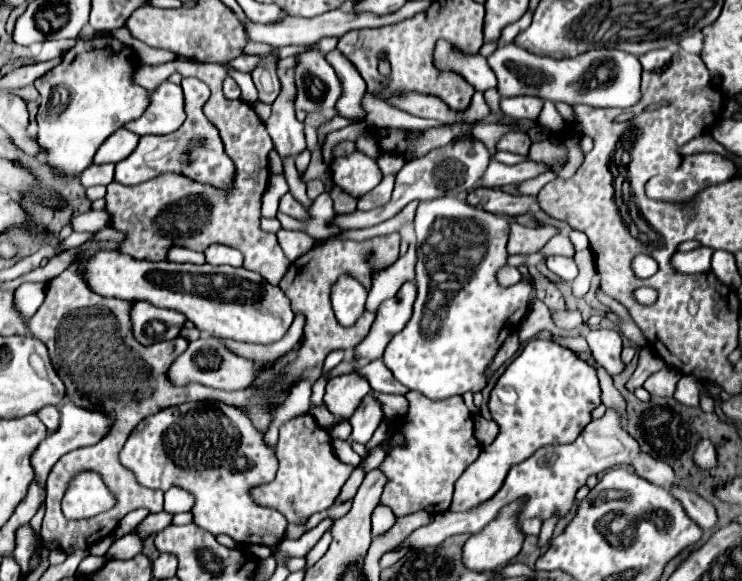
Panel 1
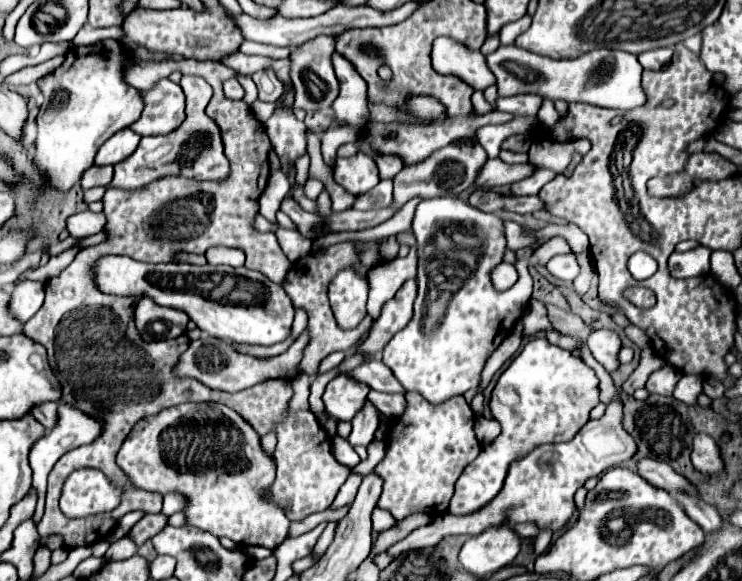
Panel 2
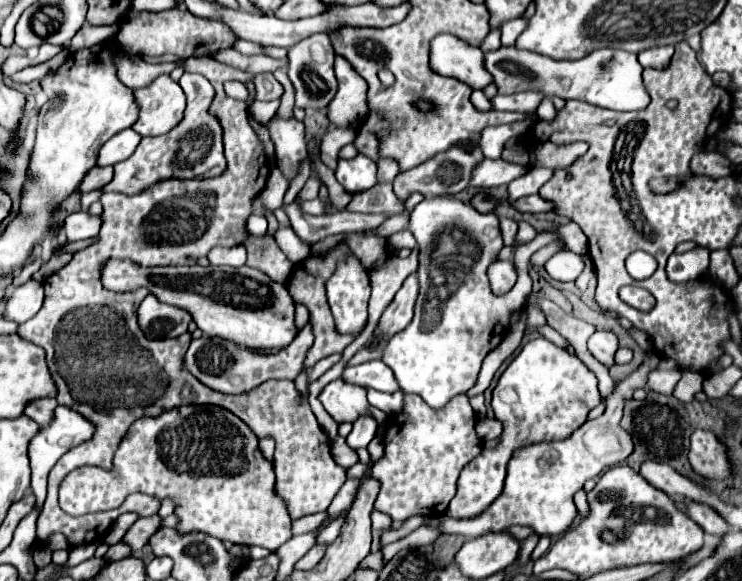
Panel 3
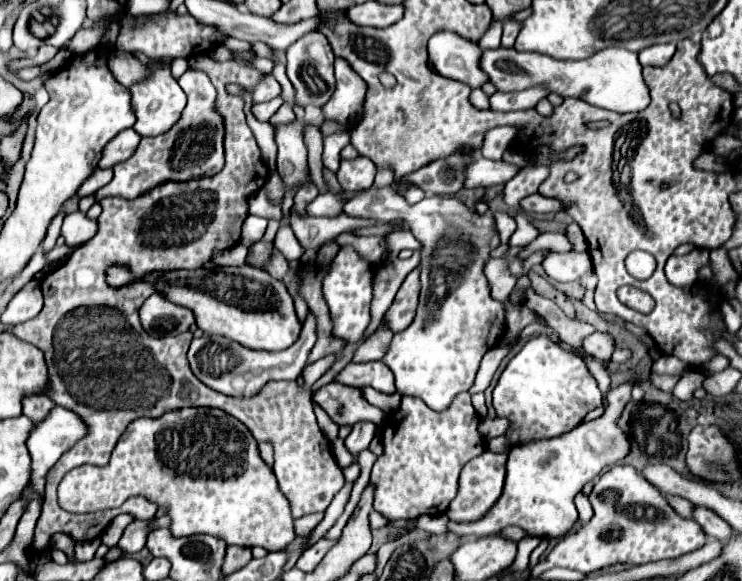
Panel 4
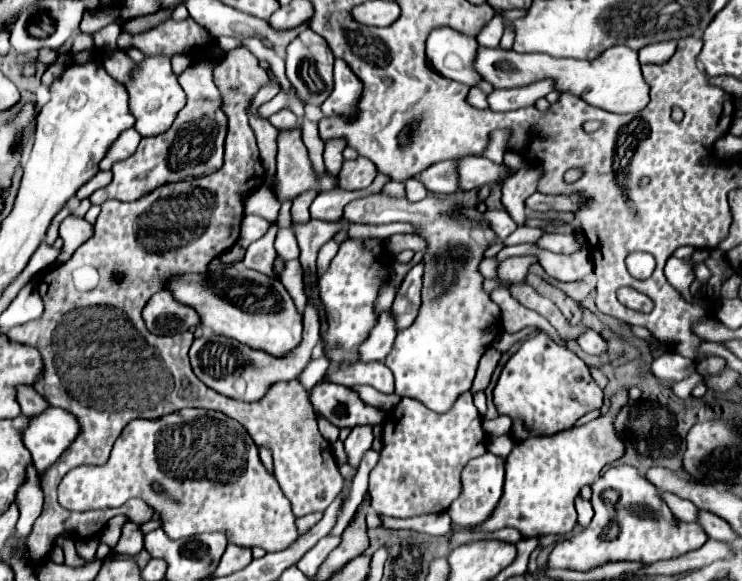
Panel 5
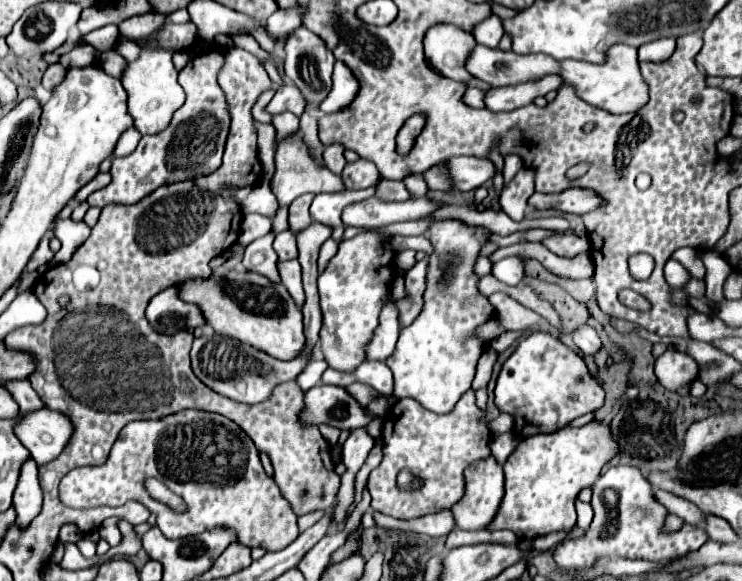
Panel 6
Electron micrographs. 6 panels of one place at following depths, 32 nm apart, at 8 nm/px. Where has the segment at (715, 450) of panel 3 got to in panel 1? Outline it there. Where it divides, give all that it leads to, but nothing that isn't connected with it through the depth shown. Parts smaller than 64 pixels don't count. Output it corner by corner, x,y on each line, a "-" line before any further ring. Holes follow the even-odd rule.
700,440
698,442
698,448
694,452
694,460
702,468
714,468
716,452
714,452
714,446
710,444
710,440

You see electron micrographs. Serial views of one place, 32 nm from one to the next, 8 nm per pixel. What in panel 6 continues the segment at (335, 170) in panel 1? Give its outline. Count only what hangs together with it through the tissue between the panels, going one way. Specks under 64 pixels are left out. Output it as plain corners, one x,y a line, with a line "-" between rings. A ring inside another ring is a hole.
360,158
356,162
346,162
340,178
346,190
360,190
360,188
368,188
378,180
380,172
378,168
374,168
374,164
366,158

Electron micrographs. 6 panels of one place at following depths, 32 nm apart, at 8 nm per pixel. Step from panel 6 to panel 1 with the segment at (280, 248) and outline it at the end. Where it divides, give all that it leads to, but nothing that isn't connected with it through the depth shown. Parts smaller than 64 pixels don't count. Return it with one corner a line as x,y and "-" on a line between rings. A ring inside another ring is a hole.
278,230
276,234
278,244
282,248
282,252
286,254
286,258
292,262
298,256
302,256
302,252
308,252
314,246
314,238
310,238
304,232
294,232
294,230

